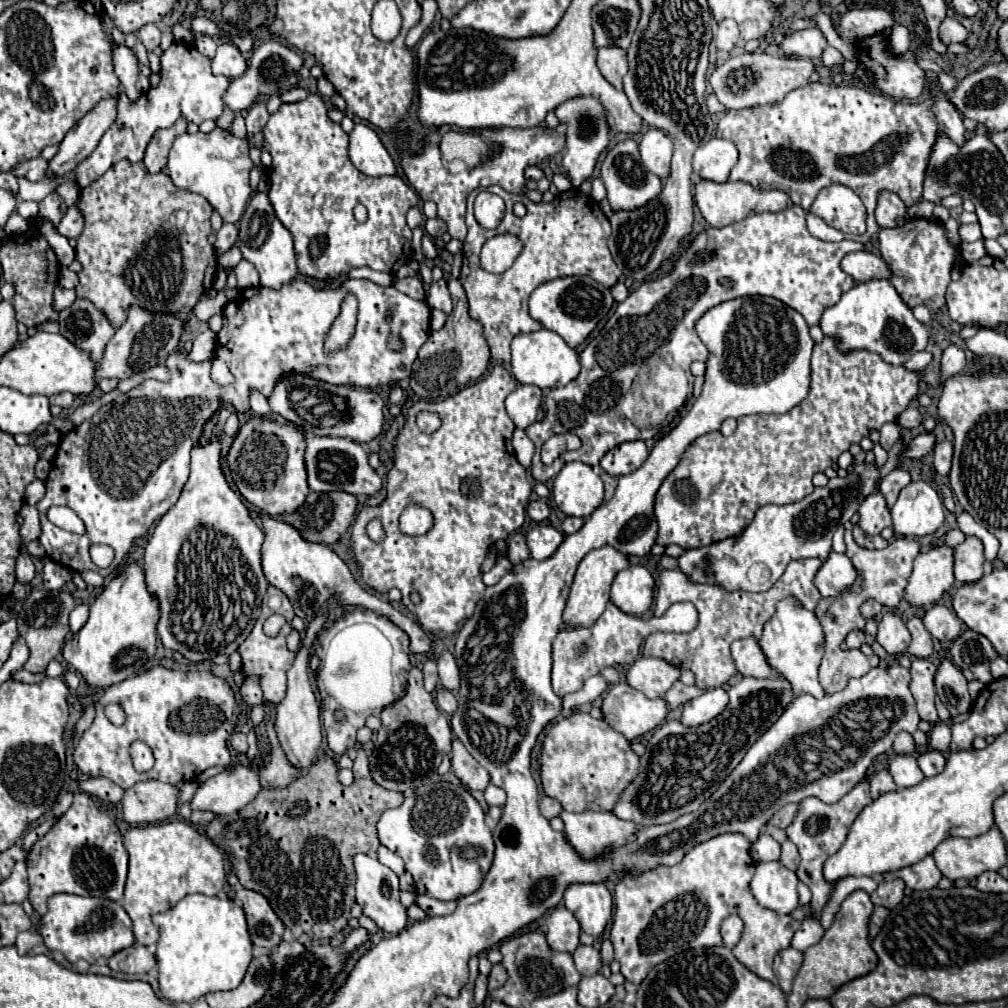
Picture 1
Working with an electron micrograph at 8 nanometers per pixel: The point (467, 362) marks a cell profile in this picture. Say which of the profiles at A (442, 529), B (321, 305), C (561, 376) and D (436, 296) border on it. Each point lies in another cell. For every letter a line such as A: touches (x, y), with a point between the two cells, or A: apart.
A: touches (452, 394)
B: touches (417, 355)
C: apart
D: touches (450, 295)

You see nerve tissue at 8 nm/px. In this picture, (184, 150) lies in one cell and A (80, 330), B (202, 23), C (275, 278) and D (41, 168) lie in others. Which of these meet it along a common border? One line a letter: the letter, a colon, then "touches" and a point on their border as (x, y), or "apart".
A: apart
B: apart
C: touches (244, 208)
D: apart

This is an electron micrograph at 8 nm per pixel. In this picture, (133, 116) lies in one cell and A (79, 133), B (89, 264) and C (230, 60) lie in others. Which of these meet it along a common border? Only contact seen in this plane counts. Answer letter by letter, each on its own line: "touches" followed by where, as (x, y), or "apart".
A: touches (100, 138)
B: touches (109, 168)
C: touches (218, 74)

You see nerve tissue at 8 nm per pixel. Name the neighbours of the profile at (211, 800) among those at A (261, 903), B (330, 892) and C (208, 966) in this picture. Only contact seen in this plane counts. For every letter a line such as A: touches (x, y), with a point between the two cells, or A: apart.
A: apart
B: touches (226, 814)
C: apart

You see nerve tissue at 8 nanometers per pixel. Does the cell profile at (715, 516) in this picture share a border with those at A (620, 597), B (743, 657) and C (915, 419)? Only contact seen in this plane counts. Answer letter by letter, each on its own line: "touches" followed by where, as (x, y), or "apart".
A: apart
B: apart
C: touches (904, 410)

